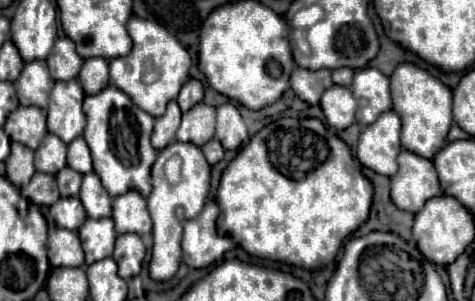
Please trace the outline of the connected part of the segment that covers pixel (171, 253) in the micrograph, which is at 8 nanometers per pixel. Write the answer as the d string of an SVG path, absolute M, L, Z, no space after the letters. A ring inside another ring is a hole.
M172 142L168 148L158 152L158 158L152 166L150 176L152 176L152 192L148 196L148 212L154 222L154 228L152 228L154 246L152 246L152 260L150 260L148 270L154 282L168 282L178 272L180 258L182 258L182 250L180 250L182 226L176 216L176 208L184 210L184 218L196 218L202 212L202 206L206 204L206 198L210 192L210 164L206 162L198 146L190 142L188 144ZM177 157L182 159L168 159ZM180 175L182 175L182 180L178 180ZM170 182L178 184L170 184Z

